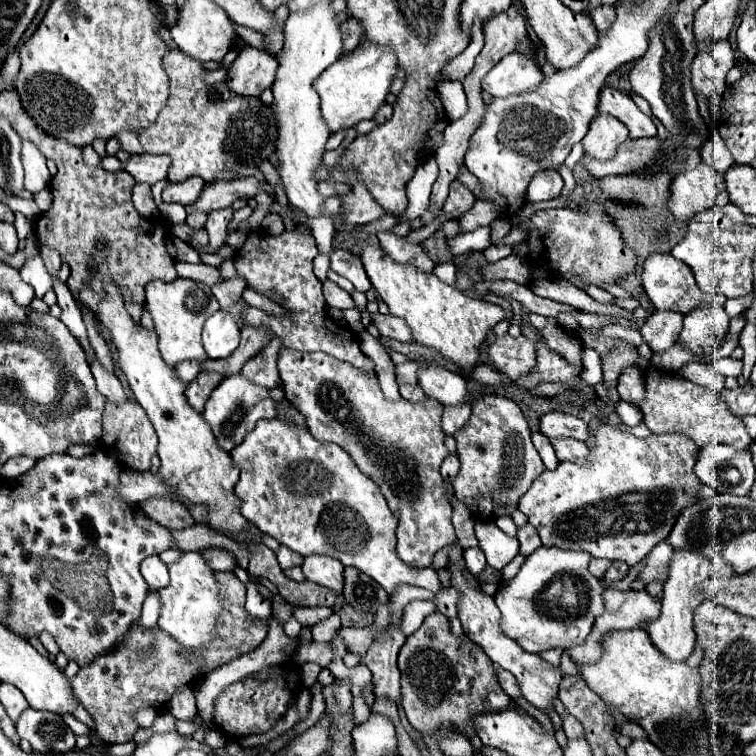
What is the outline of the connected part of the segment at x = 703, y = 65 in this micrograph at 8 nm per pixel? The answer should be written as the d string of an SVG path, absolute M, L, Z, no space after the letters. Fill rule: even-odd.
M729 41L707 45L691 63L691 85L695 95L705 95L707 101L723 95L727 89L727 71L735 65Z

